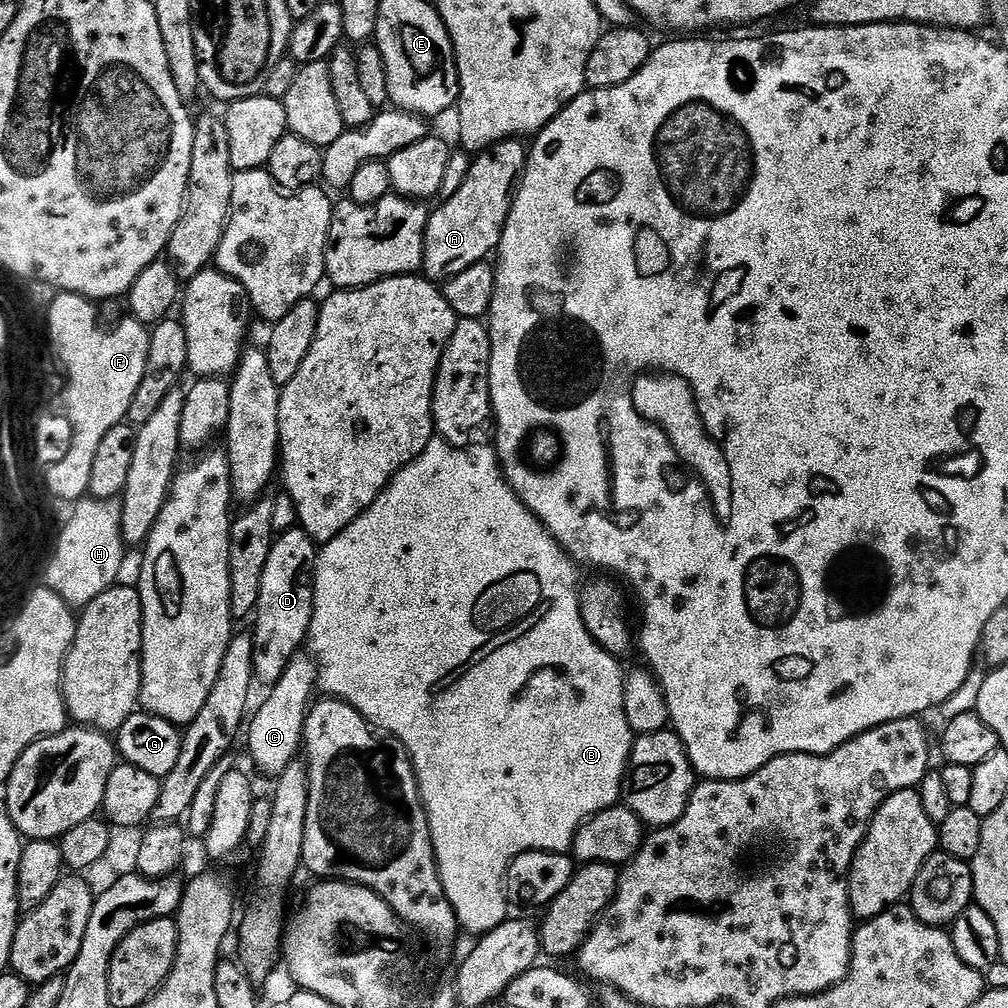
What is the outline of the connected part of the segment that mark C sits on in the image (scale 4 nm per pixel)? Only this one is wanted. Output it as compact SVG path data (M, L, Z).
M297 654L293 658L282 678L270 689L270 694L261 704L256 714L249 719L244 734L248 754L253 764L266 776L278 776L284 773L293 762L297 752L301 751L304 735L304 722L311 701L314 680L317 681L318 668L309 655Z

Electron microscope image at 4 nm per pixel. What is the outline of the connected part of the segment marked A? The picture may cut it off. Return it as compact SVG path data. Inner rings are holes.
M517 139L504 140L493 148L485 149L472 160L472 169L466 174L466 182L454 194L454 198L443 201L437 212L433 211L428 218L424 231L424 266L423 275L433 282L447 282L462 270L470 270L470 266L489 259L488 255L495 253L500 246L500 239L512 209L514 189L526 167L526 148Z

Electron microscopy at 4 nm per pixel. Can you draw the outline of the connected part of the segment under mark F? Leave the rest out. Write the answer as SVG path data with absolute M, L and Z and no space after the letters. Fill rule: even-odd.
M60 292L56 295L53 302L46 309L46 315L48 315L48 321L46 321L46 327L52 332L52 341L56 343L56 347L53 348L51 355L55 358L64 359L64 364L70 365L70 382L74 386L78 386L78 410L76 412L76 449L72 456L68 456L68 460L65 464L60 464L60 469L56 472L46 472L46 477L51 482L52 487L57 488L60 491L60 496L68 496L73 502L79 501L82 494L88 492L88 483L90 482L90 474L92 473L92 467L94 466L94 454L98 454L98 442L102 442L102 438L106 438L106 434L116 424L125 423L128 411L130 410L130 402L134 402L134 394L138 394L138 386L142 382L142 378L146 374L146 366L148 365L148 351L150 350L150 332L145 325L141 324L138 320L131 318L125 318L120 325L117 326L113 332L104 333L100 329L100 324L96 321L96 308L97 305L91 300L87 300L85 296L76 296L72 292ZM80 367L84 367L86 371L80 373Z

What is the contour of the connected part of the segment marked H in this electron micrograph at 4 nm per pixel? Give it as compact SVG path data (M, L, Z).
M84 498L71 509L71 512L72 517L69 518L68 525L61 530L56 553L48 564L46 584L73 609L82 610L87 604L94 602L98 594L102 594L119 581L116 579L124 568L126 547L124 505L116 498Z

